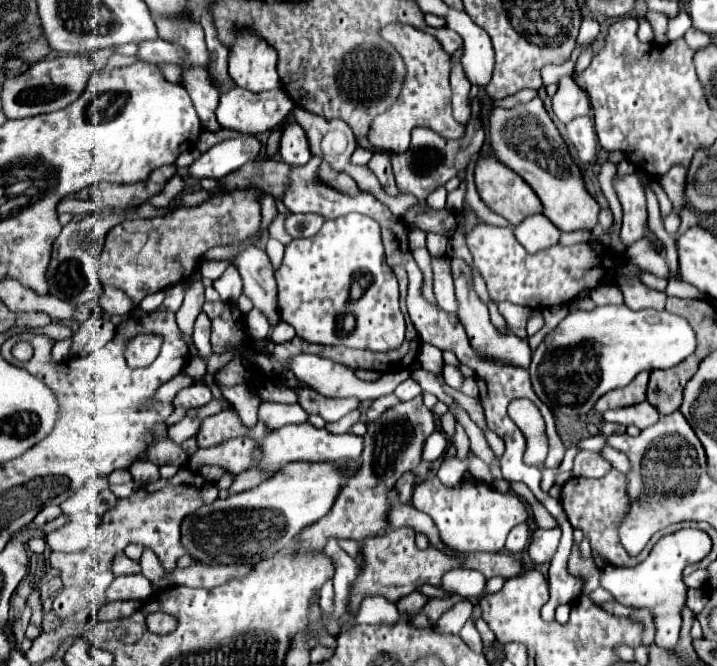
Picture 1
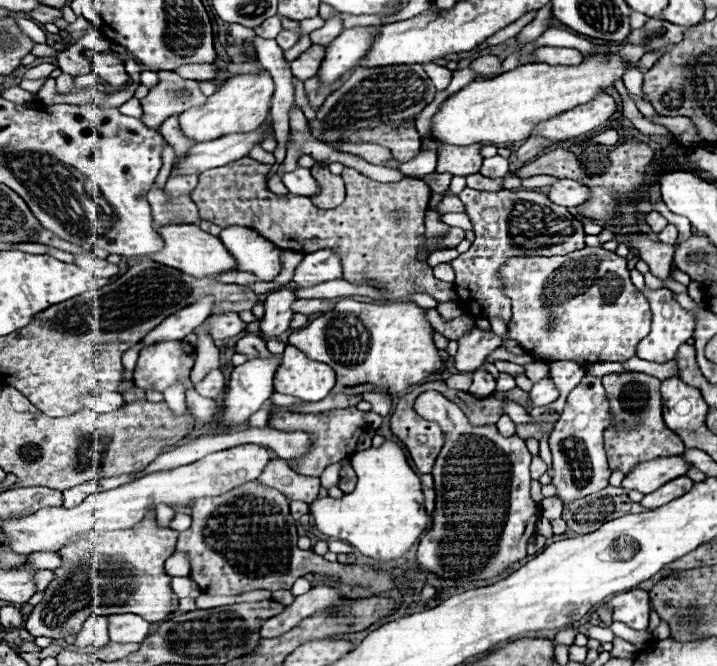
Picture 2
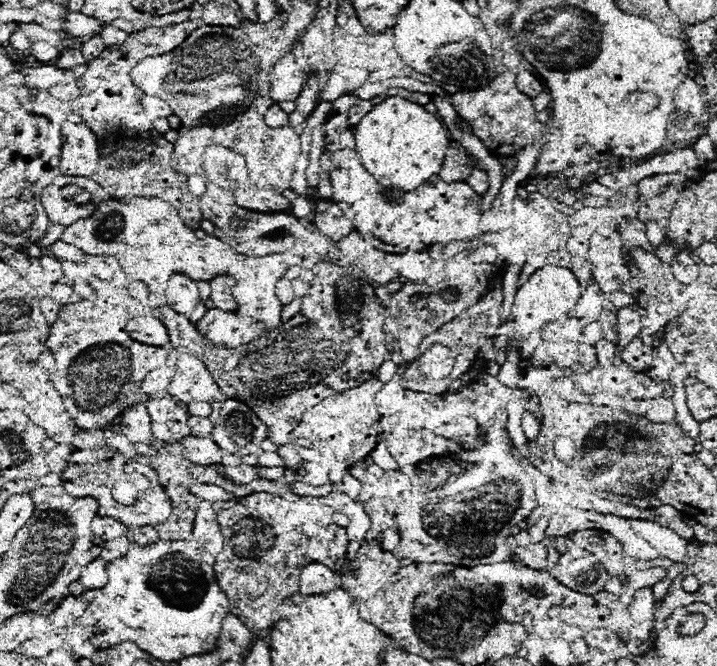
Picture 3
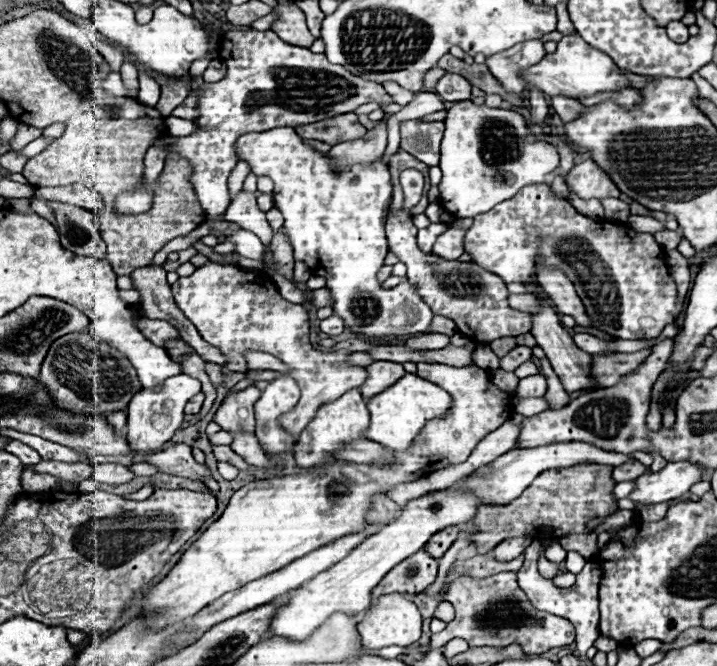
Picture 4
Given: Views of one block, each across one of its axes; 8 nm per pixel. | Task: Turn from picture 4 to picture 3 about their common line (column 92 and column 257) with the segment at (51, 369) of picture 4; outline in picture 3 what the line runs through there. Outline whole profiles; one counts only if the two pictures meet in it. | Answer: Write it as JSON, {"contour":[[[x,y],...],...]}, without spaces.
{"contour":[[[320,262],[314,272],[316,276],[310,282],[308,294],[302,298],[298,320],[294,320],[292,328],[278,328],[268,338],[260,336],[260,340],[242,344],[240,348],[216,348],[208,344],[196,332],[196,324],[168,304],[150,310],[152,316],[166,324],[170,344],[198,356],[226,398],[236,398],[254,408],[276,444],[292,440],[292,430],[298,426],[304,410],[316,406],[326,396],[344,392],[348,388],[344,382],[374,376],[380,364],[390,358],[384,334],[384,308],[372,284],[332,262]]]}

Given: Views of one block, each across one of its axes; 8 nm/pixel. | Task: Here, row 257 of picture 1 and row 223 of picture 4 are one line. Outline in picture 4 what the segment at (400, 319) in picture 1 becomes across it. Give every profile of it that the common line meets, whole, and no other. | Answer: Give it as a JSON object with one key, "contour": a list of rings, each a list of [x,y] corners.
{"contour":[[[272,128],[268,132],[250,132],[238,138],[236,154],[246,160],[256,176],[270,176],[274,180],[274,204],[284,214],[282,234],[290,238],[294,258],[304,260],[310,270],[326,278],[326,286],[334,296],[334,312],[342,316],[344,324],[358,334],[366,336],[402,336],[402,334],[426,334],[434,318],[432,310],[424,304],[416,286],[402,282],[392,290],[382,290],[376,282],[376,272],[384,266],[388,254],[388,242],[384,234],[384,216],[392,200],[392,184],[388,166],[382,162],[356,164],[350,170],[336,176],[332,162],[326,154],[320,154],[306,146],[294,128]]]}

